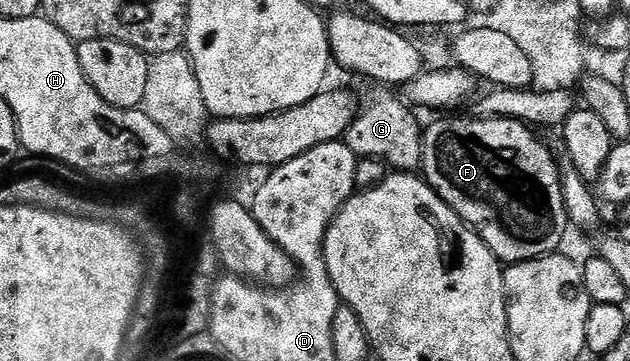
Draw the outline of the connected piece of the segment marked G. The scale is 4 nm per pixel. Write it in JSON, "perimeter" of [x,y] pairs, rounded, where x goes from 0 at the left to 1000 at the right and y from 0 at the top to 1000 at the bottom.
{"perimeter":[[[590,258],[579,291],[576,283],[562,341],[543,382],[567,438],[592,435],[610,449],[622,474],[660,474],[668,465],[673,443],[670,346],[660,338],[659,319],[652,313],[656,305],[637,280],[616,258]]]}

